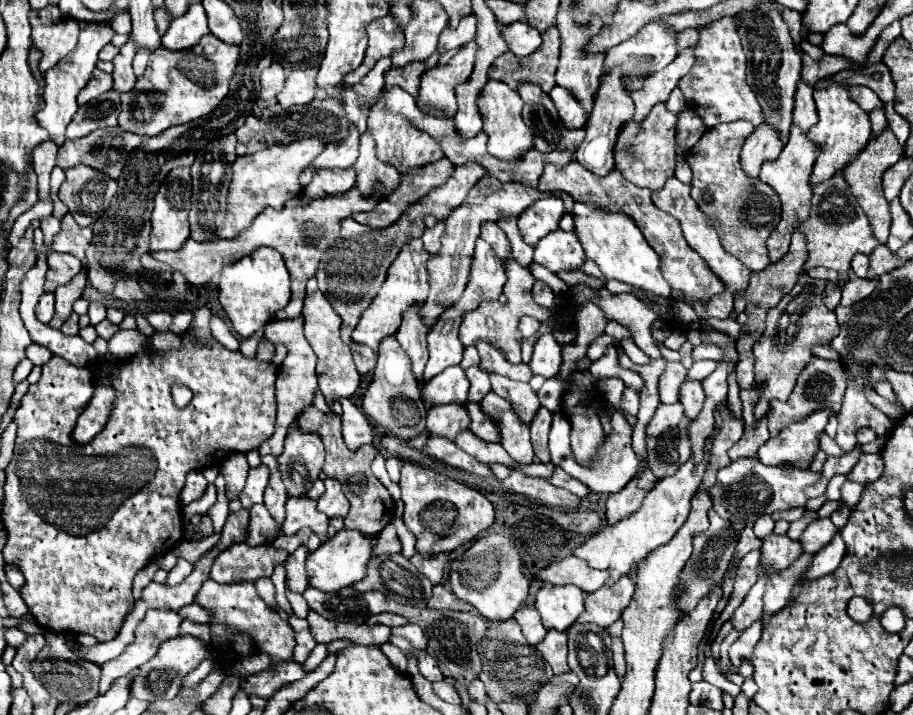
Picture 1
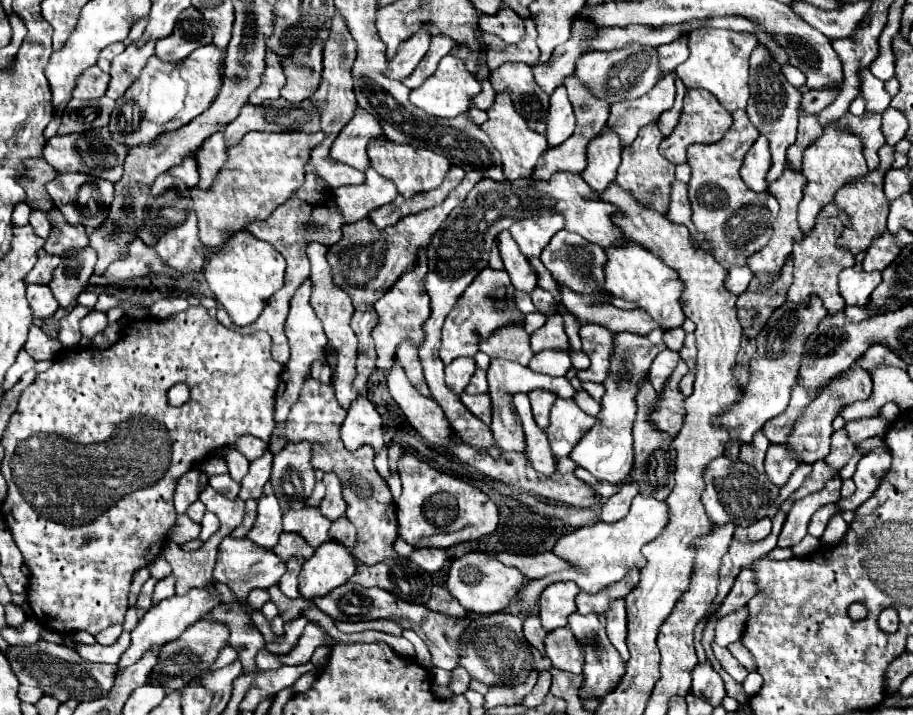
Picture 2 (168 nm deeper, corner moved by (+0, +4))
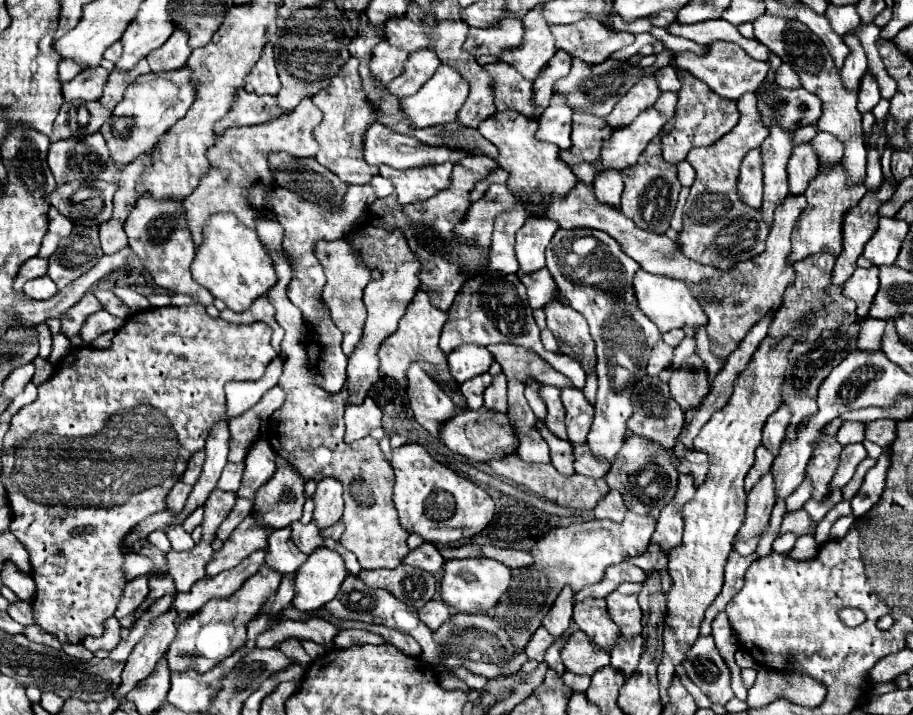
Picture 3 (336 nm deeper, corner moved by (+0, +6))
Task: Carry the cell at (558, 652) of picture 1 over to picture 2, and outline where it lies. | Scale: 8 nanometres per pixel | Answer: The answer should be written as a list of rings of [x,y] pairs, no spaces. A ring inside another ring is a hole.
[[[558,628],[548,632],[544,644],[546,644],[546,656],[552,660],[554,668],[582,674],[584,652],[568,628]]]

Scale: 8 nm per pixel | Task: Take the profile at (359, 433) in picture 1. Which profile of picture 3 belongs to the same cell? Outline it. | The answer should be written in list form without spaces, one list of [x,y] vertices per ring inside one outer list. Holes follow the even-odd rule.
[[[368,396],[358,406],[346,406],[346,442],[360,440],[370,434],[370,430],[382,426],[382,410],[376,406],[376,402]]]

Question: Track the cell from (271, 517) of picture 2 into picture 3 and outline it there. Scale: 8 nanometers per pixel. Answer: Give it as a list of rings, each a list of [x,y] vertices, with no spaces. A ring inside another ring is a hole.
[[[248,516],[224,542],[224,546],[212,554],[212,560],[206,564],[206,578],[212,578],[224,570],[232,570],[246,556],[264,548],[268,544],[268,534],[270,530],[258,526],[256,520]]]

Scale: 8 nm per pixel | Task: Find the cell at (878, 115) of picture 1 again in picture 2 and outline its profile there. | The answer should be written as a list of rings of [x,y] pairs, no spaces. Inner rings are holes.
[[[864,112],[862,116],[844,116],[844,126],[848,130],[856,130],[864,138],[864,158],[868,162],[868,168],[874,170],[878,166],[878,148],[886,144],[882,134],[882,116],[874,112]]]

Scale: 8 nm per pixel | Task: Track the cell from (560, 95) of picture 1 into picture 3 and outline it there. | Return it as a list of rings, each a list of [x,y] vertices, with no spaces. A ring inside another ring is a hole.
[[[554,94],[548,108],[538,118],[536,138],[544,142],[554,142],[562,150],[568,150],[572,148],[570,132],[572,132],[572,110],[568,108],[564,96]]]

